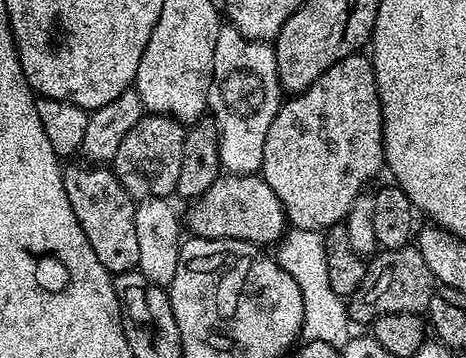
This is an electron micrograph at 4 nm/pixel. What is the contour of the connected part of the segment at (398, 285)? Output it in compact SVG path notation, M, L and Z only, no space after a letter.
M409 244L397 250L381 249L367 263L364 271L362 284L356 289L355 297L368 298L372 306L364 306L360 314L365 320L376 317L378 311L397 314L398 312L410 312L411 314L423 315L428 309L432 292L434 289L434 279L430 268L426 268L426 260L422 260L419 250L415 245Z

